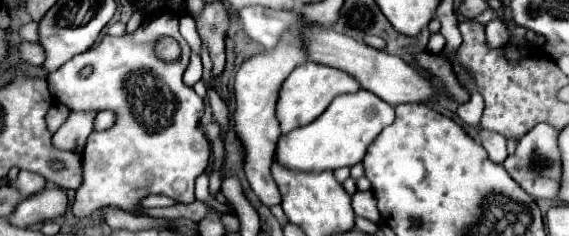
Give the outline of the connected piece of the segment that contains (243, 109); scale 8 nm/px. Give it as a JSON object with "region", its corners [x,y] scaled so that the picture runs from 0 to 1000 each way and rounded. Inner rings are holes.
{"region":[[[503,144],[492,186],[464,229],[436,246],[411,339],[411,398],[415,398],[415,483],[411,483],[411,542],[418,559],[418,585],[429,610],[432,636],[432,678],[429,678],[429,729],[432,754],[446,805],[446,822],[457,839],[460,864],[485,873],[492,864],[492,814],[489,788],[478,754],[478,678],[482,678],[482,636],[485,602],[492,576],[492,534],[482,492],[482,449],[489,424],[489,381],[492,356],[503,339],[503,322],[538,254],[538,220],[524,169],[517,169],[510,144]]]}

